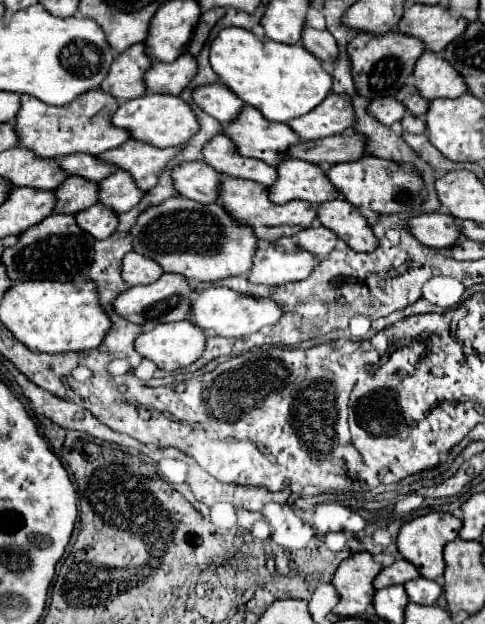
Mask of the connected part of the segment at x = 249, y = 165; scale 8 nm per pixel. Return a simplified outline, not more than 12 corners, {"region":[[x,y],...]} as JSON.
{"region":[[213,136],[201,160],[219,174],[271,186],[275,168],[241,158],[229,138]]}

